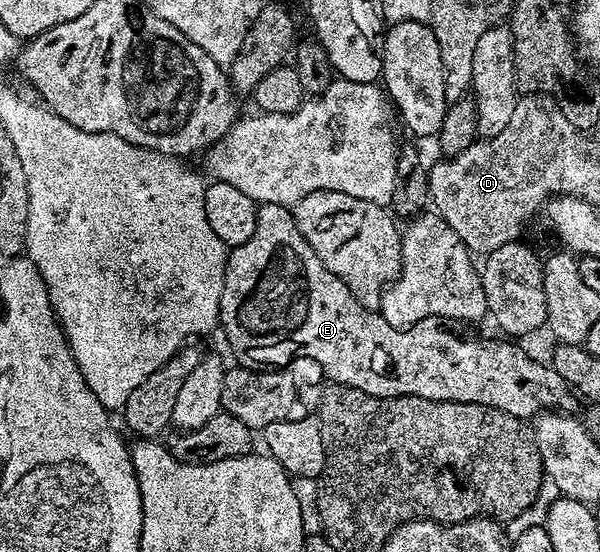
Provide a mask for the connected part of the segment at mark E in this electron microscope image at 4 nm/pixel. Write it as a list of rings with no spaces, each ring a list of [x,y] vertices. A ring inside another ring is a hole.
[[[283,204],[260,205],[257,209],[255,234],[251,234],[251,238],[247,238],[247,242],[243,242],[243,246],[234,248],[228,253],[225,261],[225,277],[223,278],[221,319],[219,324],[222,329],[225,327],[225,336],[229,339],[229,348],[241,359],[238,361],[242,365],[284,366],[290,364],[299,356],[311,358],[315,362],[319,362],[322,373],[332,383],[351,386],[355,390],[363,390],[372,396],[418,396],[419,398],[427,398],[428,400],[446,400],[447,402],[459,402],[460,404],[491,406],[495,410],[503,410],[507,414],[511,414],[515,418],[526,422],[532,421],[534,418],[550,410],[572,409],[569,407],[572,406],[573,400],[575,401],[574,393],[571,391],[569,384],[563,382],[563,378],[559,378],[557,371],[548,363],[540,364],[539,361],[532,360],[517,345],[520,343],[510,342],[505,338],[500,338],[501,340],[468,340],[465,336],[456,336],[449,329],[452,327],[446,326],[437,318],[424,320],[410,328],[396,328],[395,326],[391,326],[391,322],[387,322],[381,317],[380,311],[363,307],[355,298],[355,294],[351,294],[351,290],[347,290],[347,286],[343,286],[343,282],[339,282],[339,278],[335,274],[331,274],[331,270],[327,270],[327,266],[323,266],[323,262],[319,262],[315,250],[311,250],[311,246],[303,238],[303,234],[299,234],[299,226],[295,222],[292,211]]]

